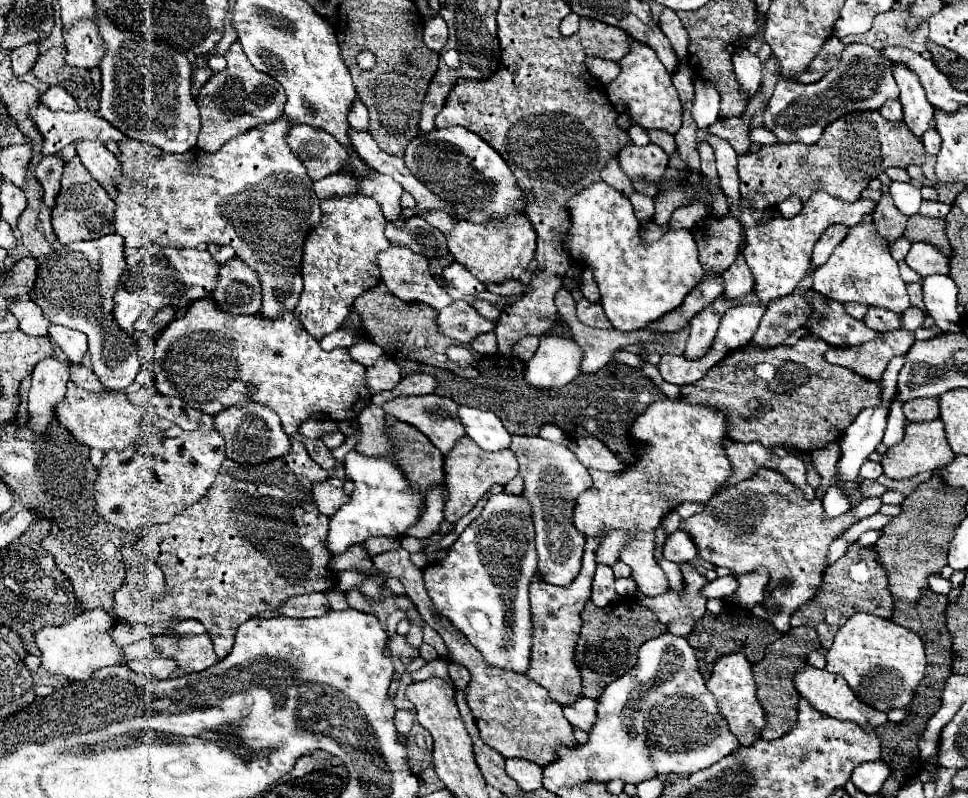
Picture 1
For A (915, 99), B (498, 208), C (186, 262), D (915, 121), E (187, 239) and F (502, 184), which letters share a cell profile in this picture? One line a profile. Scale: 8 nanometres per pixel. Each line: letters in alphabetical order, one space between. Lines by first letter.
A D
B F
C
E

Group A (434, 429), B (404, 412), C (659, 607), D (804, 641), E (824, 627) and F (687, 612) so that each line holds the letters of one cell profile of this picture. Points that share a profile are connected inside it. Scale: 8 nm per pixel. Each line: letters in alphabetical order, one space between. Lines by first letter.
A B
C F
D
E

